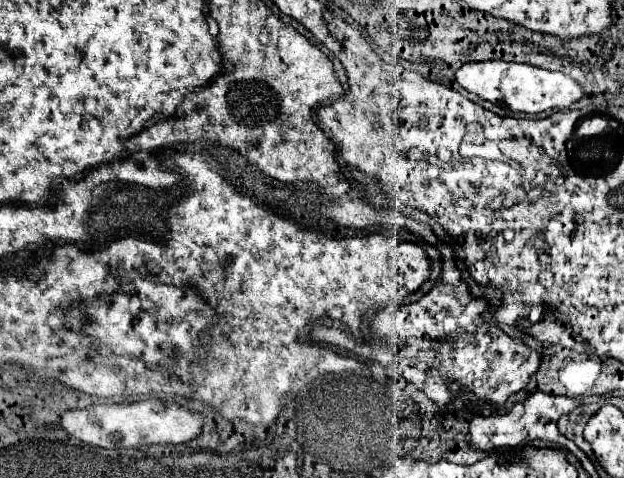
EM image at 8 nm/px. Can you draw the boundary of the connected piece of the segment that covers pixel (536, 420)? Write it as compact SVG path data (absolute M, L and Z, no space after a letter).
M533 392L529 394L525 400L515 402L513 408L509 412L493 412L489 416L477 416L471 420L469 426L469 434L471 434L471 444L483 452L493 452L493 450L501 450L501 448L511 448L513 444L521 444L521 442L531 442L537 438L545 438L547 434L555 434L557 430L557 420L565 414L571 412L575 408L573 398L569 396L551 396L545 392Z

